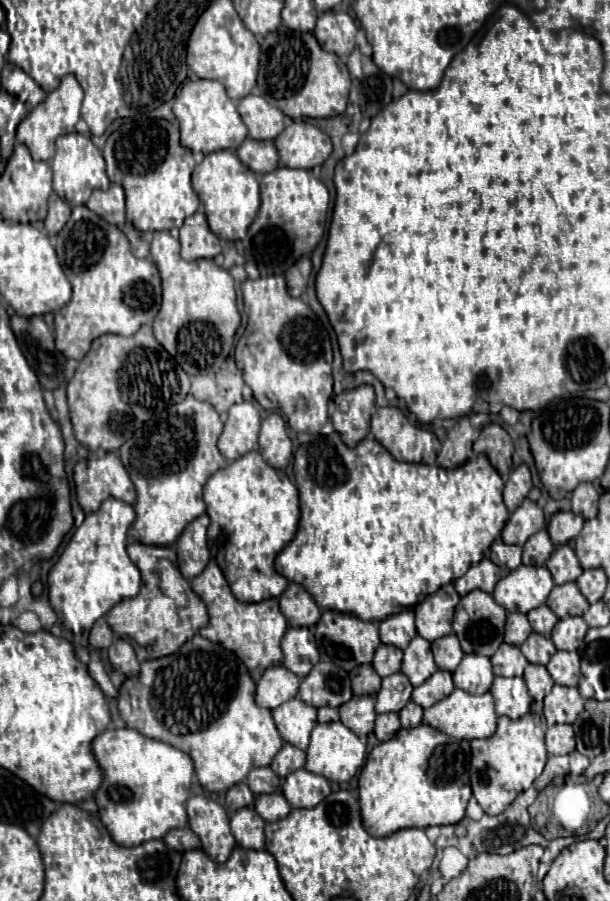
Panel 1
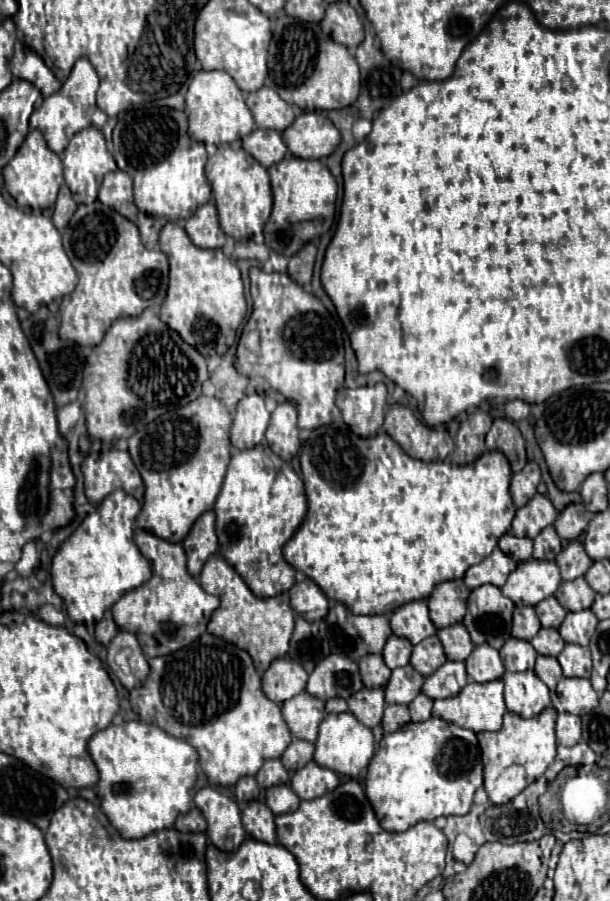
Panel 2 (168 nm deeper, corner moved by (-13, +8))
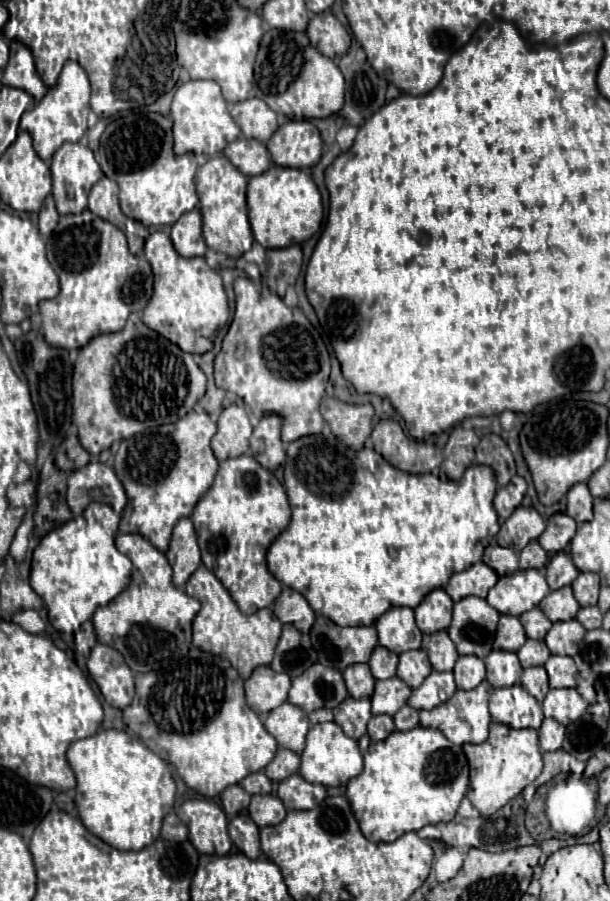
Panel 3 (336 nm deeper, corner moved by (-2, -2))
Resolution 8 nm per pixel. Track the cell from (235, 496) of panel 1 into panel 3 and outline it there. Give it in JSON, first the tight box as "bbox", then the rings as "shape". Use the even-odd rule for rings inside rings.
{"bbox":[192,456,290,614],"shape":[[[252,456],[220,462],[212,488],[194,506],[192,522],[198,534],[202,564],[218,576],[244,614],[270,606],[282,592],[282,584],[266,566],[266,550],[290,524],[290,504],[278,478]]]}

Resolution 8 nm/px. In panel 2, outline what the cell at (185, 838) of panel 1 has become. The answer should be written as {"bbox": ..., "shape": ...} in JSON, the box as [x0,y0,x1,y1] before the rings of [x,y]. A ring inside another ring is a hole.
{"bbox":[175,808,207,832],"shape":[[[193,808],[193,810],[189,810],[189,814],[181,814],[181,818],[177,818],[175,828],[181,832],[205,832],[207,822],[205,822],[203,814],[197,808]]]}

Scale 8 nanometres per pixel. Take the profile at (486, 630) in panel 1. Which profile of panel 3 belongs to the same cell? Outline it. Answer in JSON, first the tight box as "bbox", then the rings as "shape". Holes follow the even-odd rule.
{"bbox":[448,596,498,658],"shape":[[[466,596],[456,602],[448,634],[458,652],[486,658],[492,652],[498,616],[484,598]]]}

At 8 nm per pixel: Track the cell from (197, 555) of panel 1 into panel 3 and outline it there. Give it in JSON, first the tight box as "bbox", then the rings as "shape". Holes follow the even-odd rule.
{"bbox":[166,518,200,588],"shape":[[[182,518],[172,532],[172,542],[166,552],[166,558],[174,570],[174,586],[184,588],[188,578],[200,566],[200,548],[196,542],[196,530],[190,518]]]}

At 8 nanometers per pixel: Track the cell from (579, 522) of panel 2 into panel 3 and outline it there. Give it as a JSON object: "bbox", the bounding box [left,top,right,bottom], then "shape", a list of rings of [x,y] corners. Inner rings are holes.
{"bbox":[538,514,576,554],"shape":[[[554,514],[550,516],[548,526],[538,538],[538,542],[542,544],[542,548],[546,548],[546,552],[556,554],[570,544],[574,534],[576,534],[576,520],[570,518],[568,514]]]}

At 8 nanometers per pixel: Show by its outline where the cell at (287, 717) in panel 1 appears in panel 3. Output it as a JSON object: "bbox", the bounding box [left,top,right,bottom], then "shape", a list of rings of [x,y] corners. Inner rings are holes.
{"bbox":[264,702,310,754],"shape":[[[286,702],[286,704],[274,708],[266,716],[264,726],[276,738],[280,748],[288,748],[296,754],[302,754],[306,732],[310,728],[308,716],[302,708]]]}

